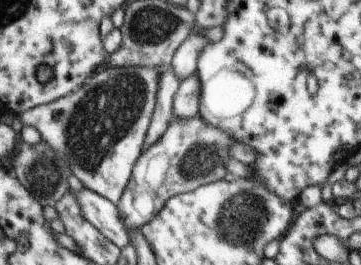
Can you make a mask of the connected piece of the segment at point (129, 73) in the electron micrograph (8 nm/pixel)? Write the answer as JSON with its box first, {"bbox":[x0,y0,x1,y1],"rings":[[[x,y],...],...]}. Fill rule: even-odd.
{"bbox":[20,67,161,204],"rings":[[[110,67],[97,72],[86,84],[61,99],[31,108],[20,115],[20,122],[34,126],[41,140],[48,142],[56,156],[68,160],[70,172],[87,189],[118,204],[132,180],[133,168],[144,152],[145,139],[151,129],[153,114],[157,108],[158,91],[161,88],[161,68]]]}

